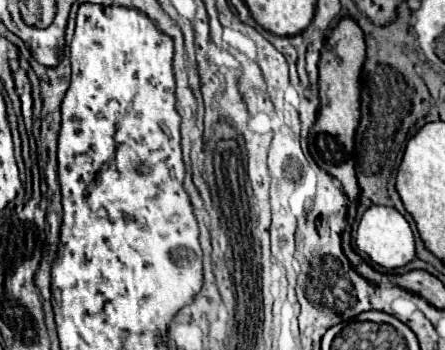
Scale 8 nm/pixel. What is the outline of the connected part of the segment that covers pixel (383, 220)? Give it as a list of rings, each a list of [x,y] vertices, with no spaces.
[[[369,207],[359,221],[355,243],[357,243],[359,251],[367,253],[373,263],[377,263],[385,269],[405,267],[409,261],[415,259],[413,231],[411,231],[409,223],[405,221],[405,217],[399,211],[395,211],[393,207]]]

